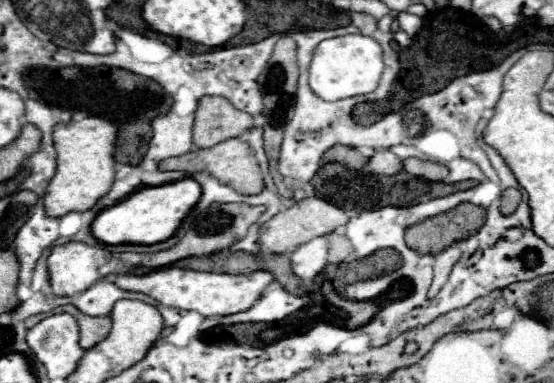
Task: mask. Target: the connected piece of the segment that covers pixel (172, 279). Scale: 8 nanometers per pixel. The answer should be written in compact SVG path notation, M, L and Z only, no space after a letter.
M160 268L144 276L124 274L114 280L114 284L122 290L132 292L144 292L158 300L162 306L170 308L182 308L182 310L196 310L204 316L216 316L216 314L236 314L242 310L248 310L262 294L262 290L274 282L274 276L270 272L258 270L252 274L216 274L216 272L196 272L188 268Z

